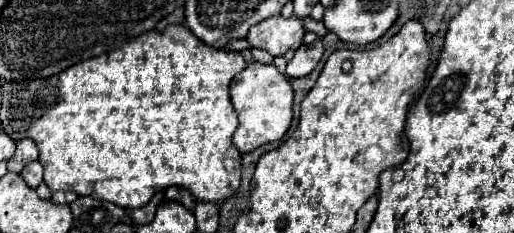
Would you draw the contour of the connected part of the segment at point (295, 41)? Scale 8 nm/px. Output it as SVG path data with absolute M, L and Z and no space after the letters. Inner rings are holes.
M270 16L264 22L252 26L248 42L254 48L268 50L272 56L282 56L286 50L298 50L304 40L304 24L298 16Z

